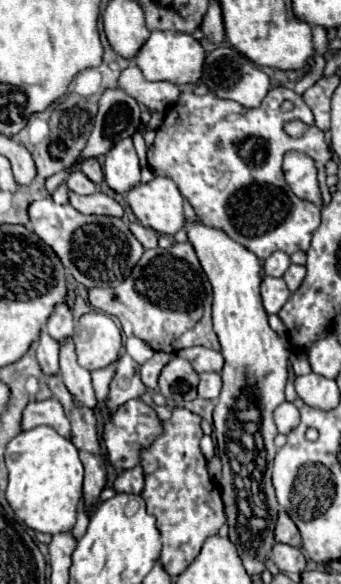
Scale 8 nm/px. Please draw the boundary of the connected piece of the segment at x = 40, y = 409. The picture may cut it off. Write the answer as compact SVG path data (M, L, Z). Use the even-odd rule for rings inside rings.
M56 398L44 400L44 402L30 402L24 410L24 418L22 418L22 430L30 430L36 426L54 426L54 430L64 436L64 438L72 438L70 432L70 420L62 408L62 404Z

